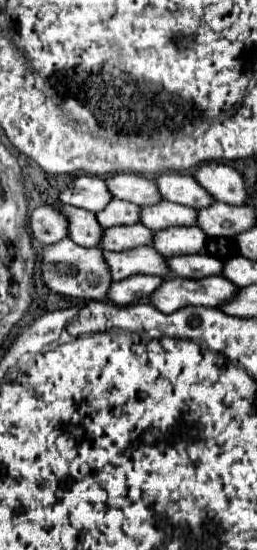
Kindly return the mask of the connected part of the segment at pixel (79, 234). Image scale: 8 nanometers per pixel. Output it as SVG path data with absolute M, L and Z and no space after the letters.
M57 202L57 206L69 216L69 238L85 248L99 248L103 240L103 226L97 222L97 216L89 210L65 206Z

